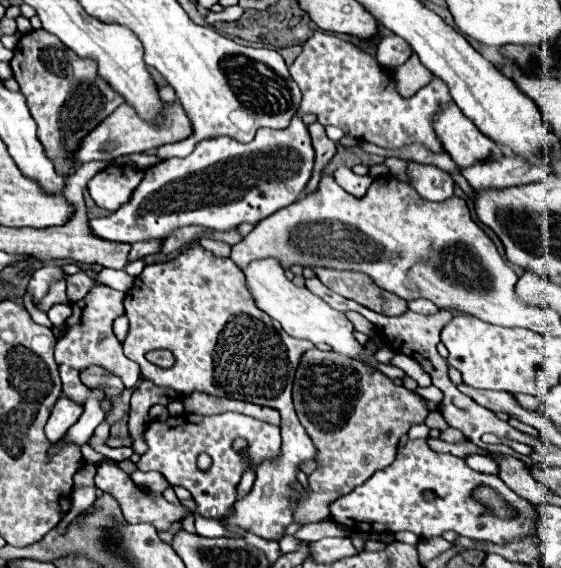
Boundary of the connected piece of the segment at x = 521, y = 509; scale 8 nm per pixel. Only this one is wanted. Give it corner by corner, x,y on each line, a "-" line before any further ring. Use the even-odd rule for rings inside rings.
424,439
408,441
404,449
398,449
396,461
392,465
388,465
382,471
376,471
376,475
372,475
364,485
356,487
348,495
344,495
338,501
334,501
330,505
330,515
332,515
332,519
336,523
348,527
354,533
358,533
358,531
362,531
362,533
382,533
382,531
398,533
398,531
408,529
408,531
414,531
418,537
426,537
428,539
428,537
440,537
444,531
456,531
458,535
464,535
464,537
470,537
470,539
480,539
480,541
490,541
490,543
512,543
512,541
524,539
528,535
536,537
536,503
530,503
528,499
524,499
518,493
514,493
512,489
508,489
508,485
498,475
486,475
486,473
474,471
460,457
432,451
426,445
-
480,483
498,489
500,495
504,499
508,499
508,503
514,505
514,509
520,513
520,517
502,521
502,519
496,519
494,515
490,515
478,501
472,499
472,491
-
424,489
432,489
438,495
438,499
426,501
422,497

